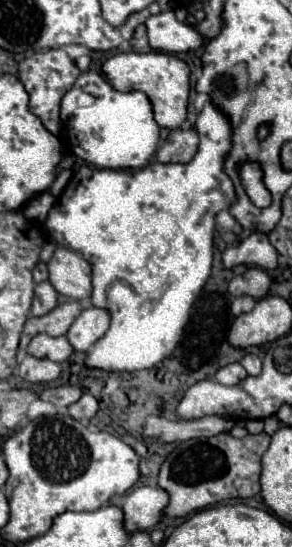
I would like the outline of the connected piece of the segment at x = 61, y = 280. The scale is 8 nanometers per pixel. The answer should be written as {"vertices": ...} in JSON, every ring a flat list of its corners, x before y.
{"vertices":[[56,248,54,256,48,262,50,284,58,294,86,302,92,294,92,266,74,250]]}

